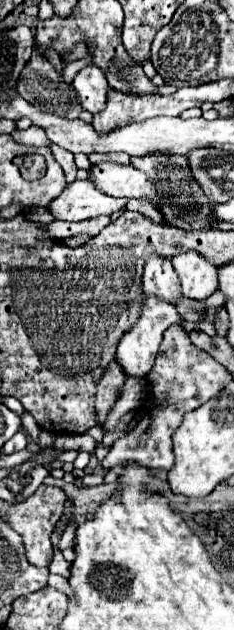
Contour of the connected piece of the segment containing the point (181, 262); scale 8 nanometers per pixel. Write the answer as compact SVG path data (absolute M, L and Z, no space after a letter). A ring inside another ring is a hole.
M188 250L172 258L174 270L180 276L182 294L192 300L204 300L218 288L218 268L200 252Z

